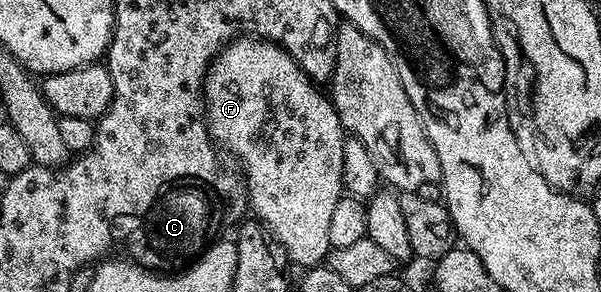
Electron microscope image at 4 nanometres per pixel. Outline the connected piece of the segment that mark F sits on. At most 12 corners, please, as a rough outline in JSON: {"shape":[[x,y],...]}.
{"shape":[[273,41],[202,79],[206,129],[301,267],[329,258],[347,132]]}

